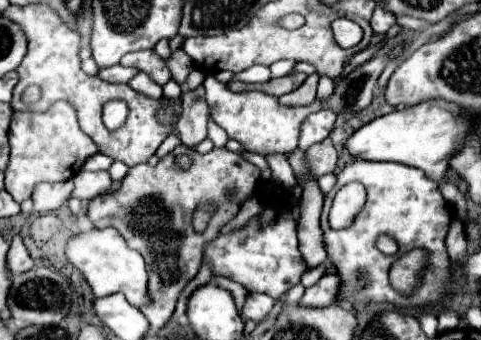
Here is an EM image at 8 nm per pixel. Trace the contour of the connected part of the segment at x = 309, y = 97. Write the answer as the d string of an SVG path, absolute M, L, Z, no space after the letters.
M317 74L307 76L307 80L293 92L279 97L279 102L283 105L305 106L315 100L315 88L317 88Z

